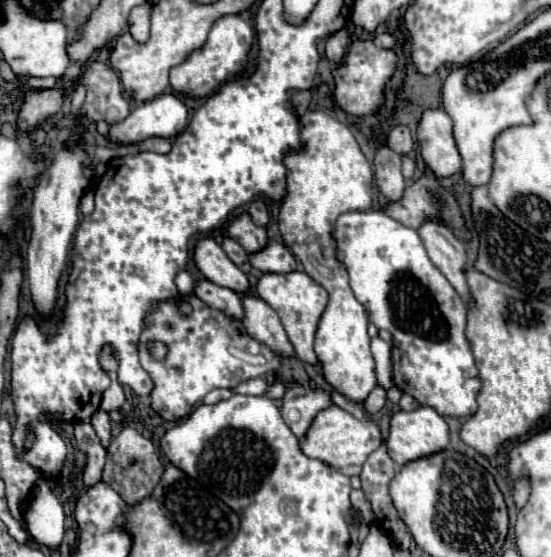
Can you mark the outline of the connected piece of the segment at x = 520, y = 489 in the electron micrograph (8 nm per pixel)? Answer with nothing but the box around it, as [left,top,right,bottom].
[514,479,530,509]

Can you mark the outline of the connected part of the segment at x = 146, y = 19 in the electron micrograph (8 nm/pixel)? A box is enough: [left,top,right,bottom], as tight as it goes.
[130,3,150,43]

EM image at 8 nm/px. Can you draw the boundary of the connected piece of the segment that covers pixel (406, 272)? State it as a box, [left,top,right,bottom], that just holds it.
[334,211,480,417]

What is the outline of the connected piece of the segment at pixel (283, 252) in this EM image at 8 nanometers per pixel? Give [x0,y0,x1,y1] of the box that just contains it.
[248,241,298,273]

